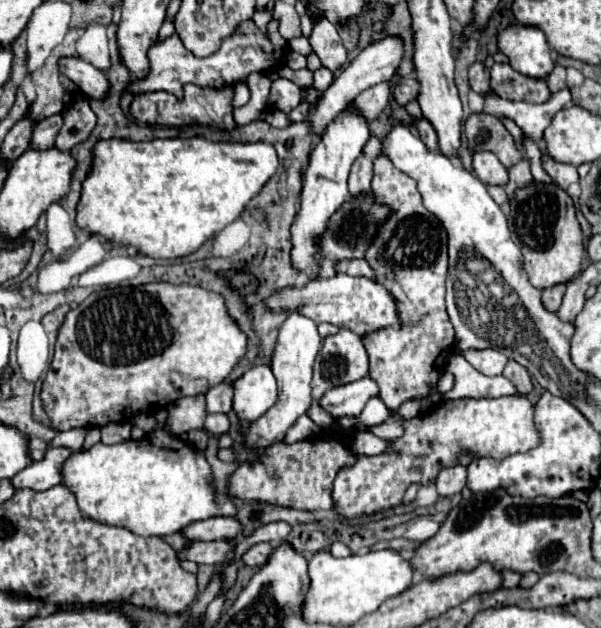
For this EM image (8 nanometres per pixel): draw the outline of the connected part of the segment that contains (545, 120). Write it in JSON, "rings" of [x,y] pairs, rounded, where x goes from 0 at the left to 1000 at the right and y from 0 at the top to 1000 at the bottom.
{"rings":[[[938,139],[928,148],[922,148],[915,154],[915,161],[899,164],[899,167],[872,164],[872,161],[842,161],[842,158],[832,158],[829,151],[822,151],[819,145],[812,145],[805,151],[805,158],[809,158],[805,180],[815,180],[825,186],[839,183],[839,186],[852,189],[869,205],[872,215],[879,215],[882,221],[899,228],[905,221],[905,205],[918,193],[922,180],[928,180],[935,170],[952,164],[952,148],[948,148],[948,139]]]}

